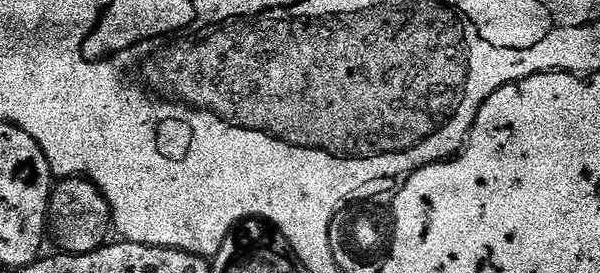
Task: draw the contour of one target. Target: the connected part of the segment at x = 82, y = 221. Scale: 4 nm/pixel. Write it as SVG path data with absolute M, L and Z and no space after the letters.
M85 176L64 178L53 183L50 191L48 234L63 254L87 254L107 245L112 234L112 215L108 200L95 182Z

